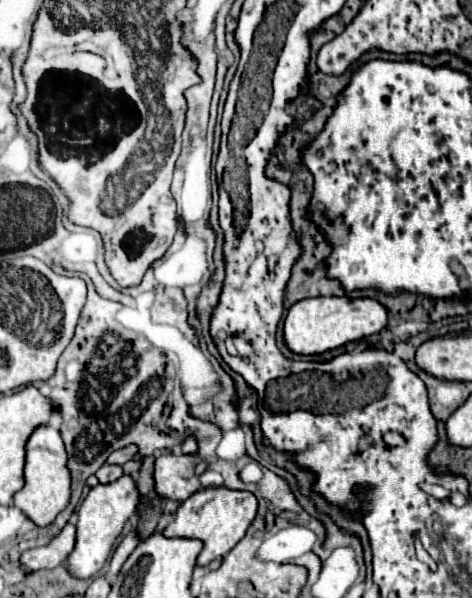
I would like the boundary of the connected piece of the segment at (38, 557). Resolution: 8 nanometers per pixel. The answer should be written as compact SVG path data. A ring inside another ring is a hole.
M66 523L64 529L42 547L28 549L20 555L20 565L28 571L54 569L66 561L66 555L74 549L74 525Z

